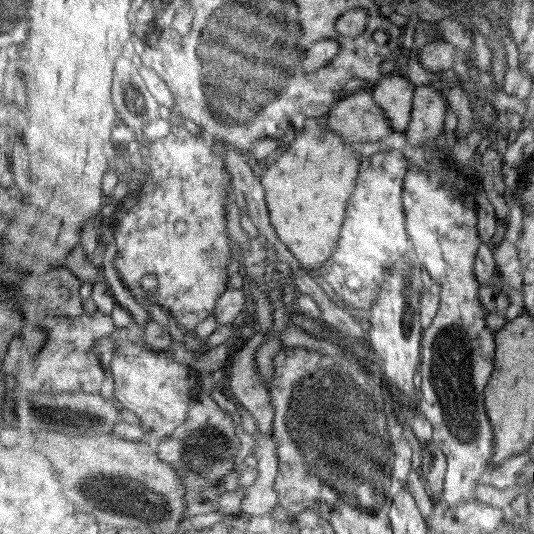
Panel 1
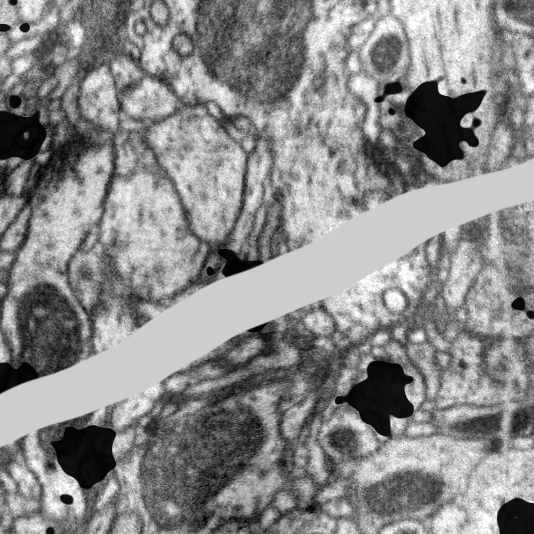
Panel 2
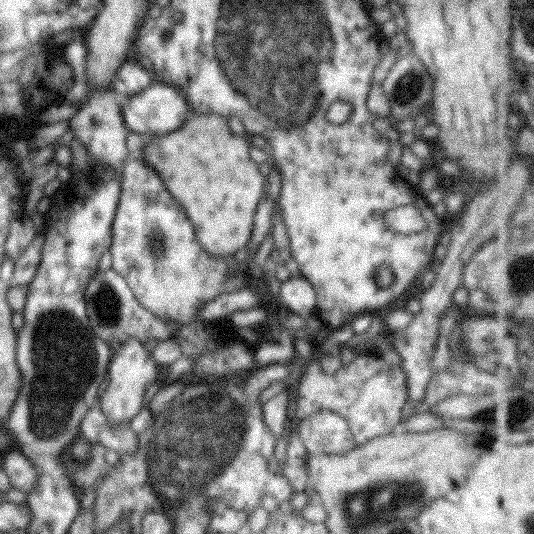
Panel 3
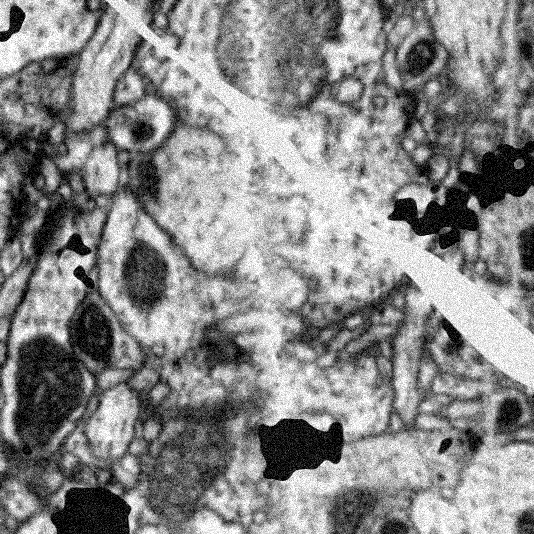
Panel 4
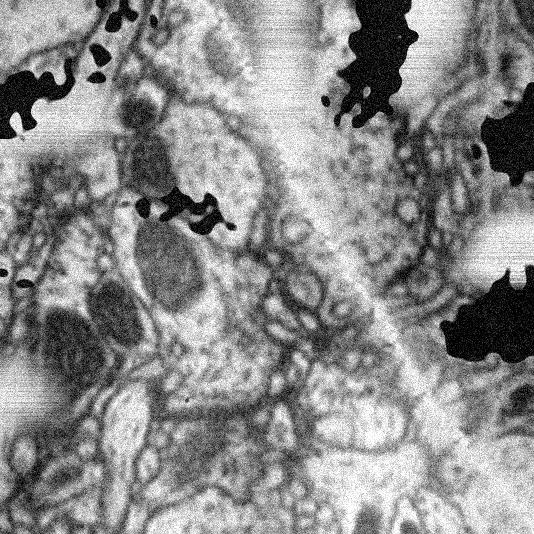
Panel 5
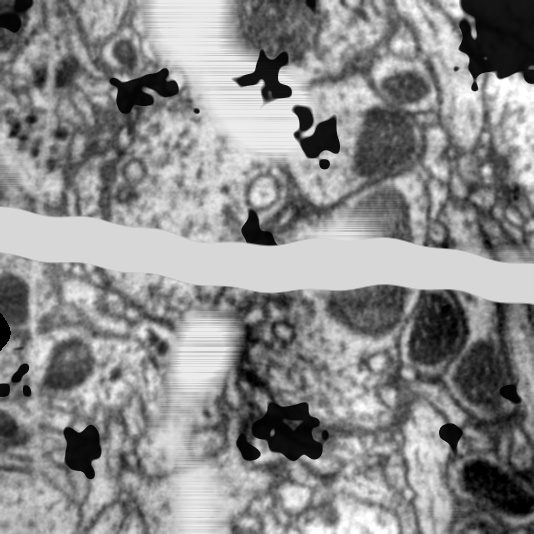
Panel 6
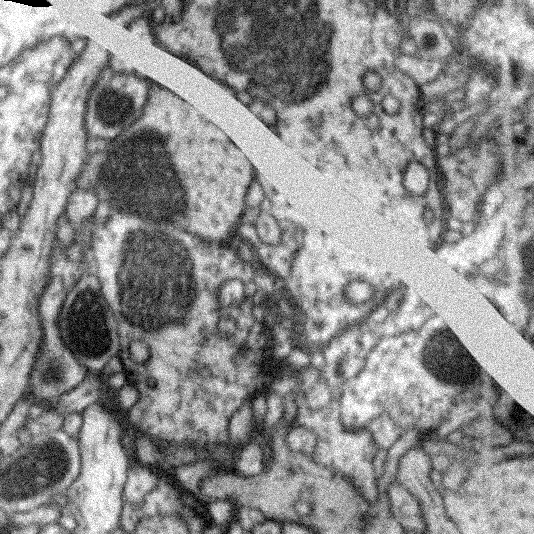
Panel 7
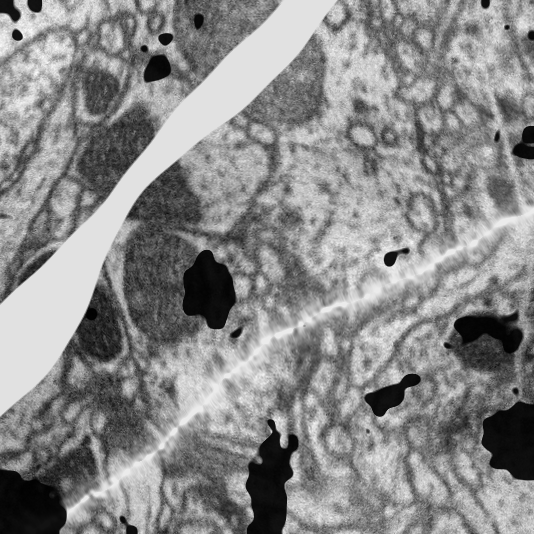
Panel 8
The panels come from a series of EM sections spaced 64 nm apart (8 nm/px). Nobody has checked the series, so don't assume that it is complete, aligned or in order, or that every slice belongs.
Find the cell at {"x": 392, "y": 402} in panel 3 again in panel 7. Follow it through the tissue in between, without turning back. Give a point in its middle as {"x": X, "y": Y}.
{"x": 352, "y": 451}

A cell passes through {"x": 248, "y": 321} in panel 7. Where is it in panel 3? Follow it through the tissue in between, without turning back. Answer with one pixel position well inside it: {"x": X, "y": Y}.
{"x": 154, "y": 248}

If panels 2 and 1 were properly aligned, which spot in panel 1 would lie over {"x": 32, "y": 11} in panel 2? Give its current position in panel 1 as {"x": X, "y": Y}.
{"x": 517, "y": 38}

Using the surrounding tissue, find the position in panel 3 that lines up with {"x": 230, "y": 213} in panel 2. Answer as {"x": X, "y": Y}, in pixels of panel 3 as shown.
{"x": 241, "y": 235}

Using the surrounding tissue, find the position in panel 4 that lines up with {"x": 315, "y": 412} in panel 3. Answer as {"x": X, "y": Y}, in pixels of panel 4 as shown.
{"x": 304, "y": 410}

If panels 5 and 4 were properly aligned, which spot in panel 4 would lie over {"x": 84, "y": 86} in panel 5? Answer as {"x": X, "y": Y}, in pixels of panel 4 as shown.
{"x": 81, "y": 95}

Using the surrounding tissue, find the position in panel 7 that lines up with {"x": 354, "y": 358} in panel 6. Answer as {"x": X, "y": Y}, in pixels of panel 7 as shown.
{"x": 163, "y": 349}

